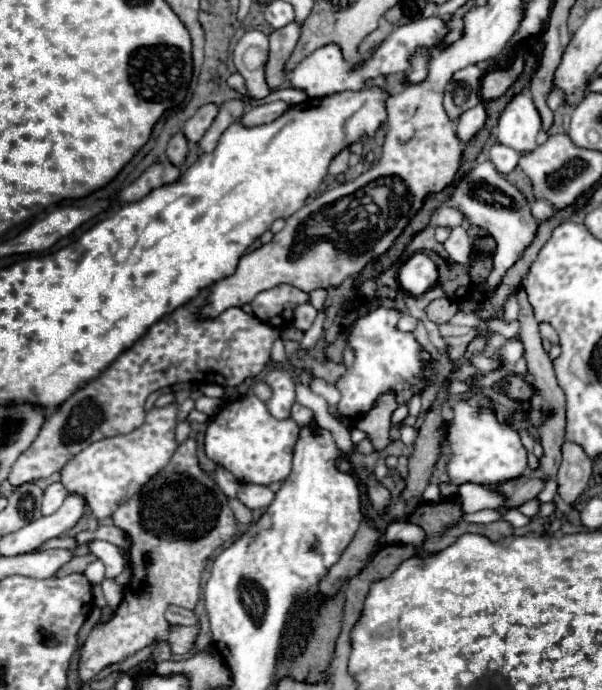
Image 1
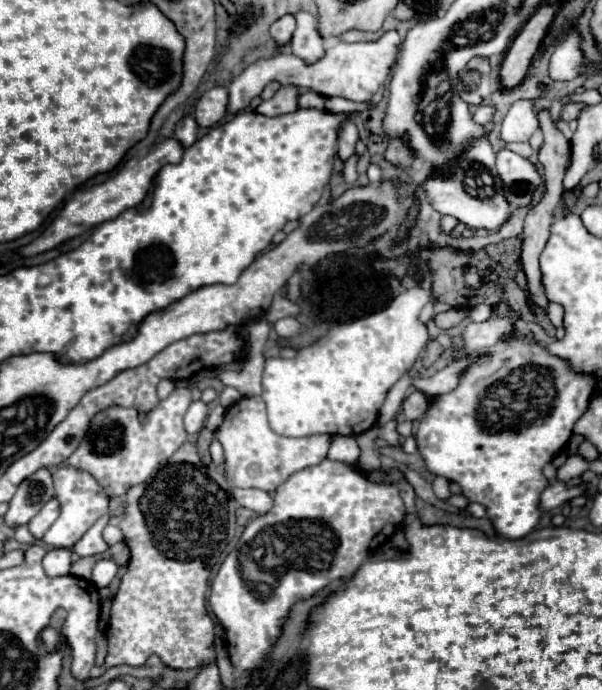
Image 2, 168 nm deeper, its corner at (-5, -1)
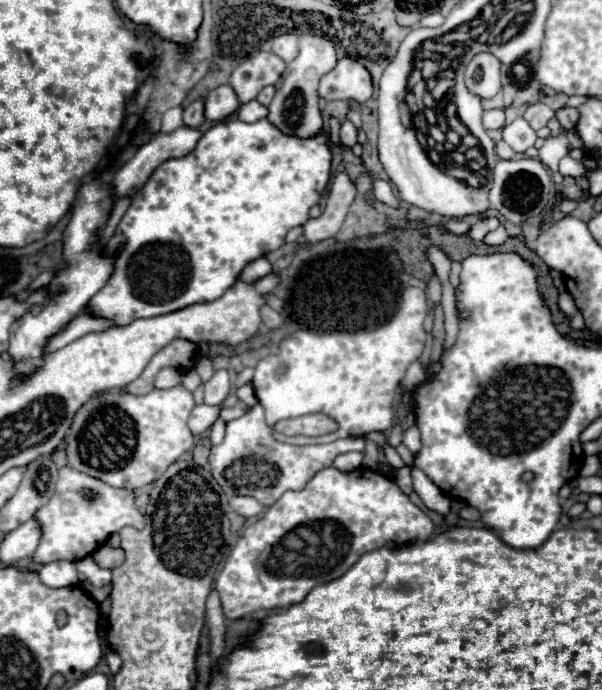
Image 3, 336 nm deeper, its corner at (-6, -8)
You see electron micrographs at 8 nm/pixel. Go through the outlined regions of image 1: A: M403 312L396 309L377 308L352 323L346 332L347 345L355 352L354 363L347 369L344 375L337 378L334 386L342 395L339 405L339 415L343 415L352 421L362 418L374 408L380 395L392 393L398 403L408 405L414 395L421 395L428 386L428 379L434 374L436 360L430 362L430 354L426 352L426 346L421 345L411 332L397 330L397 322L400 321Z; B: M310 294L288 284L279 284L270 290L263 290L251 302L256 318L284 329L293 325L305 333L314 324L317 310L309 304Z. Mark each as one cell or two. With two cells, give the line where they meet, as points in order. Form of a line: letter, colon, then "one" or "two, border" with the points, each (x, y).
A: one
B: two, border (308, 303), (301, 303), (293, 310), (293, 324)

